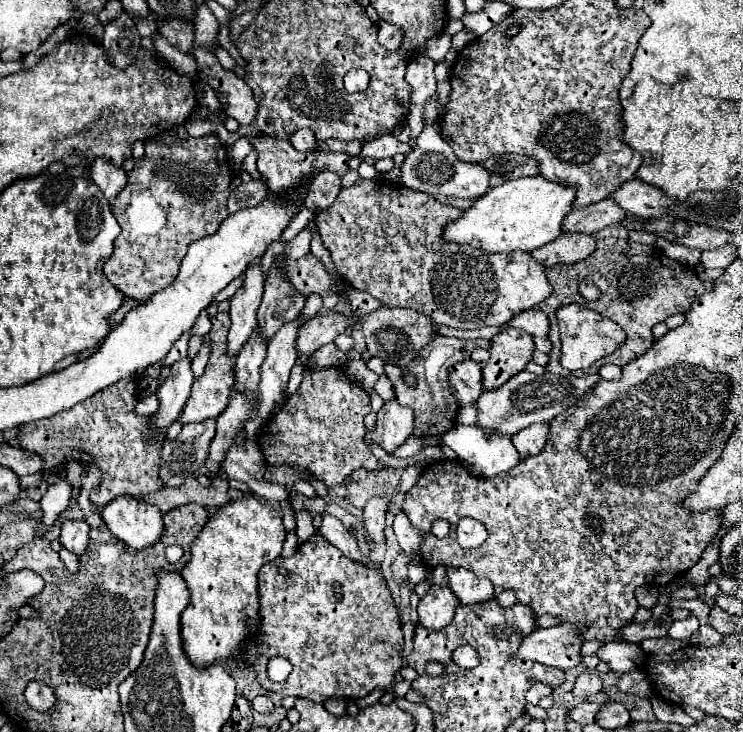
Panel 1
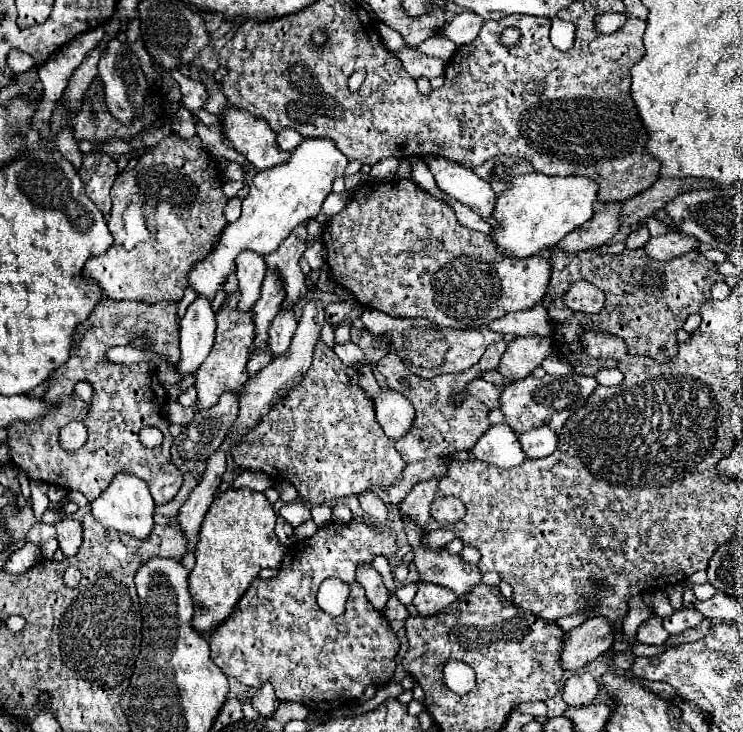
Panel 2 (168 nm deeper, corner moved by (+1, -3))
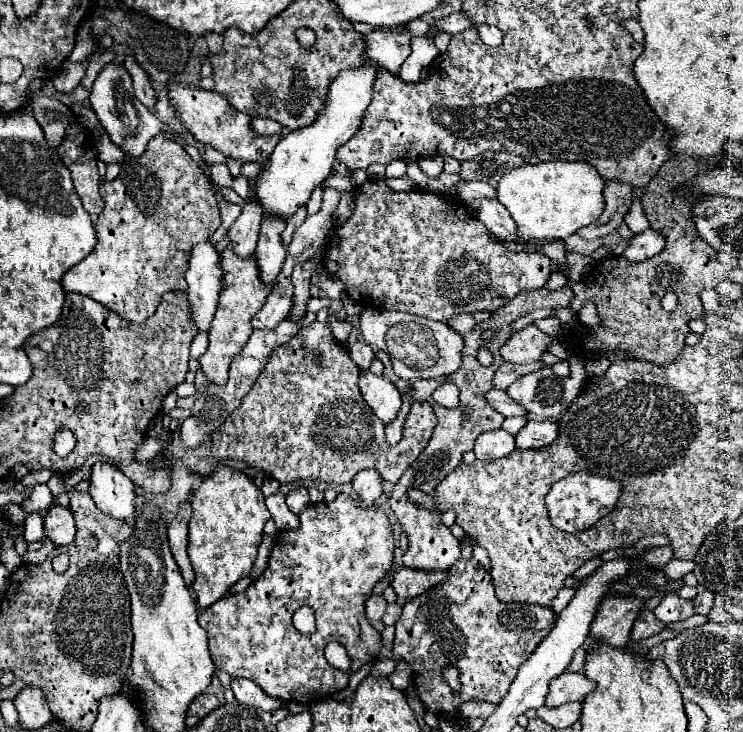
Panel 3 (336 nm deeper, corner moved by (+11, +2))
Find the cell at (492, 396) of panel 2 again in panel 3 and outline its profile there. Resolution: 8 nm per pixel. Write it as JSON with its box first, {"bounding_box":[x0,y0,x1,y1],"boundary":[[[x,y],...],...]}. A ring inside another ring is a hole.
{"bounding_box":[485,389,525,417],"boundary":[[[491,389],[485,399],[489,401],[491,407],[495,407],[499,413],[503,413],[505,417],[513,417],[513,415],[525,415],[525,409],[521,409],[521,405],[517,405],[509,395],[507,391],[501,391],[501,389]]]}

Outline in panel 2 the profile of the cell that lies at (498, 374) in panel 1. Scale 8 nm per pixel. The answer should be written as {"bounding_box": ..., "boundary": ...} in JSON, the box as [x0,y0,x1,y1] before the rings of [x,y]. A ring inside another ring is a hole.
{"bounding_box":[499,336,553,380],"boundary":[[[527,336],[515,338],[507,344],[507,350],[499,362],[499,374],[507,380],[521,380],[531,374],[533,368],[541,366],[541,362],[553,354],[551,338]]]}

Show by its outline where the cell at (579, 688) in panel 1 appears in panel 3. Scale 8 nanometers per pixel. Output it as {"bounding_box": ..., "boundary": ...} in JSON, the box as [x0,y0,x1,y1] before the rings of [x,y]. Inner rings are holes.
{"bounding_box":[547,673,595,707],"boundary":[[[561,673],[549,683],[547,707],[557,707],[569,701],[583,701],[595,689],[593,681],[589,681],[583,673]]]}

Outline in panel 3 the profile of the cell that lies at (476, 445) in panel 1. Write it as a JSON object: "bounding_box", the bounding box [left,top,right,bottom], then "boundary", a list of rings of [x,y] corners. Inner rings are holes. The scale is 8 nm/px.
{"bounding_box":[473,429,515,461],"boundary":[[[497,429],[491,433],[483,433],[475,441],[473,451],[475,451],[477,459],[481,459],[481,461],[495,461],[495,459],[509,455],[513,449],[515,449],[515,437],[503,429]]]}

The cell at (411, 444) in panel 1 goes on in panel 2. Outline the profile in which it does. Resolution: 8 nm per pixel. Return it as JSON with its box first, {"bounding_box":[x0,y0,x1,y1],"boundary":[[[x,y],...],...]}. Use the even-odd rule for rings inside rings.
{"bounding_box":[231,340,405,504],"boundary":[[[321,340],[313,364],[285,398],[281,398],[243,440],[231,448],[233,460],[273,480],[291,482],[303,500],[325,504],[333,498],[361,494],[369,486],[391,486],[405,464],[395,444],[375,420],[373,400],[357,384],[357,370],[345,366]]]}

